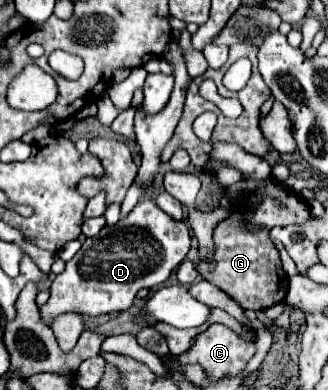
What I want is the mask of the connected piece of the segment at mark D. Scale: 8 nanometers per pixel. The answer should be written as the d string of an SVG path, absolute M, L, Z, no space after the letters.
M142 200L114 226L104 226L98 236L86 238L76 256L66 262L66 270L50 284L50 298L40 306L46 326L64 312L100 316L128 310L140 288L160 286L190 250L190 232L182 220L164 214L154 200Z

